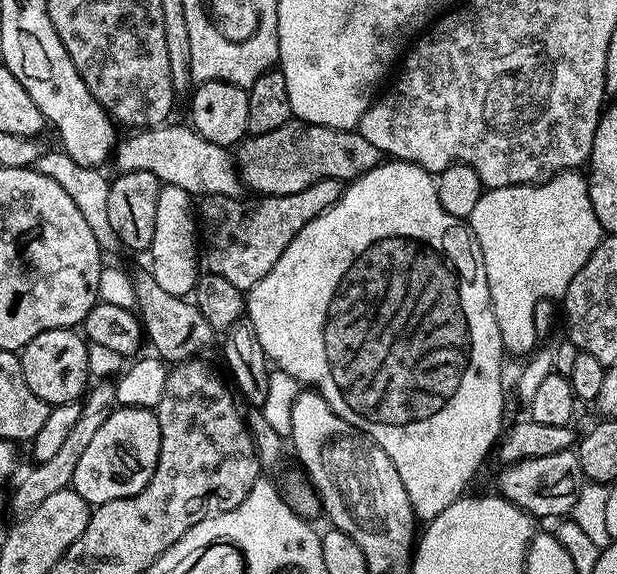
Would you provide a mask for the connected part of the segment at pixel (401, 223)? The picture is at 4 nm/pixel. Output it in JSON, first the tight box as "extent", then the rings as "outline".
{"extent":[245,159,505,523],"outline":[[[398,159],[384,160],[373,171],[369,171],[355,181],[350,182],[344,188],[341,199],[337,199],[337,203],[333,203],[333,207],[329,207],[329,211],[325,211],[320,217],[313,219],[313,223],[305,223],[305,227],[301,227],[301,231],[295,236],[293,243],[289,243],[289,247],[285,247],[285,251],[281,255],[281,259],[277,259],[273,271],[269,271],[269,275],[265,275],[265,279],[261,279],[261,283],[257,283],[253,288],[246,290],[245,293],[245,317],[246,320],[253,323],[253,331],[265,351],[268,362],[276,370],[287,372],[298,383],[302,383],[314,392],[320,393],[325,399],[325,403],[329,403],[331,410],[337,415],[341,415],[341,419],[345,419],[345,423],[349,423],[354,429],[358,429],[360,433],[370,437],[375,444],[381,447],[381,451],[385,451],[385,455],[391,457],[393,467],[397,467],[397,475],[401,475],[401,483],[405,483],[405,495],[409,495],[409,503],[413,507],[416,518],[423,523],[431,522],[434,517],[441,515],[441,511],[445,511],[445,507],[449,507],[468,492],[467,484],[474,479],[475,472],[482,467],[487,452],[490,449],[492,452],[496,448],[497,442],[505,429],[505,424],[503,425],[503,357],[505,358],[505,350],[502,345],[501,333],[498,330],[497,319],[494,317],[494,309],[491,306],[490,289],[483,266],[483,256],[479,254],[479,247],[475,243],[475,237],[471,234],[468,222],[449,215],[445,211],[445,207],[441,207],[441,199],[437,199],[435,182],[436,178],[419,165]]]}

